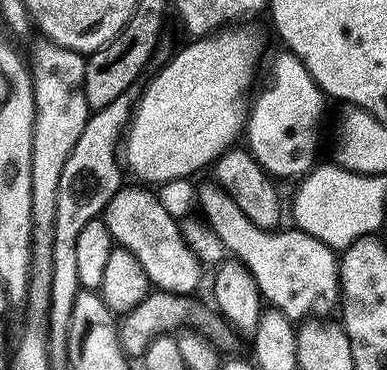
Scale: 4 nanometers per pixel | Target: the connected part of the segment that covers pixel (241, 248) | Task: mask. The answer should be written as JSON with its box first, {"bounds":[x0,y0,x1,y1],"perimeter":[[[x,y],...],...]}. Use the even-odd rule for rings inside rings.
{"bounds":[195,185,341,324],"perimeter":[[[198,185],[195,190],[195,202],[205,213],[204,221],[222,241],[224,249],[244,264],[255,280],[262,299],[272,309],[281,312],[294,324],[310,316],[329,316],[332,310],[334,313],[338,309],[341,300],[339,258],[333,248],[296,228],[264,230],[251,224],[251,220],[243,216],[239,204],[226,196],[220,186],[208,185]]]}

